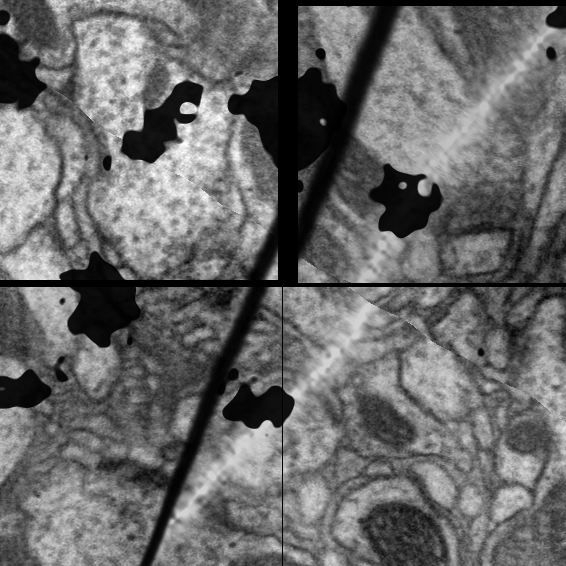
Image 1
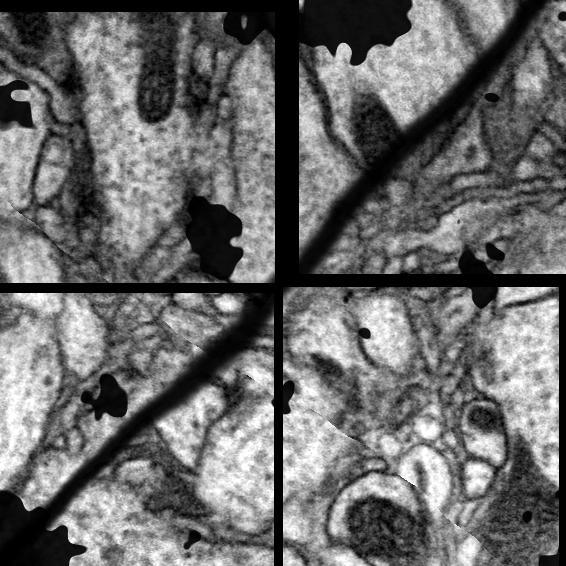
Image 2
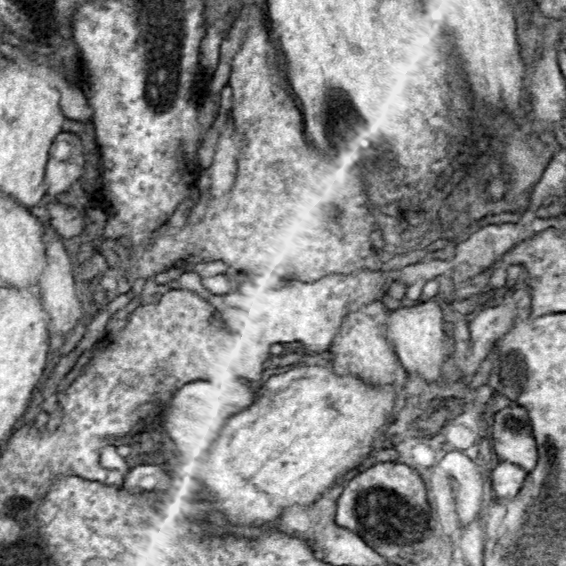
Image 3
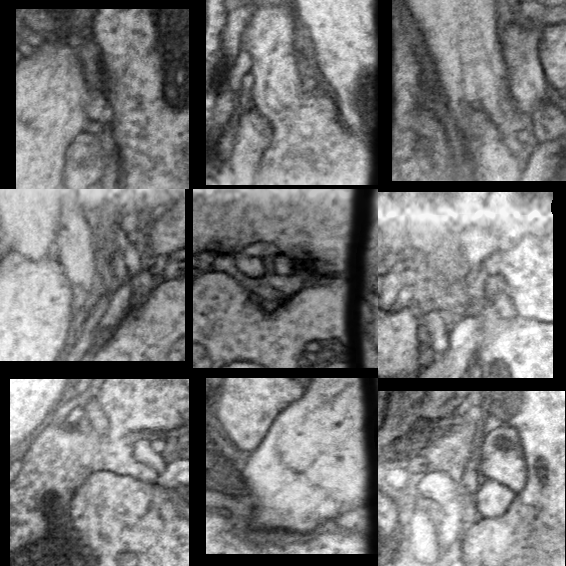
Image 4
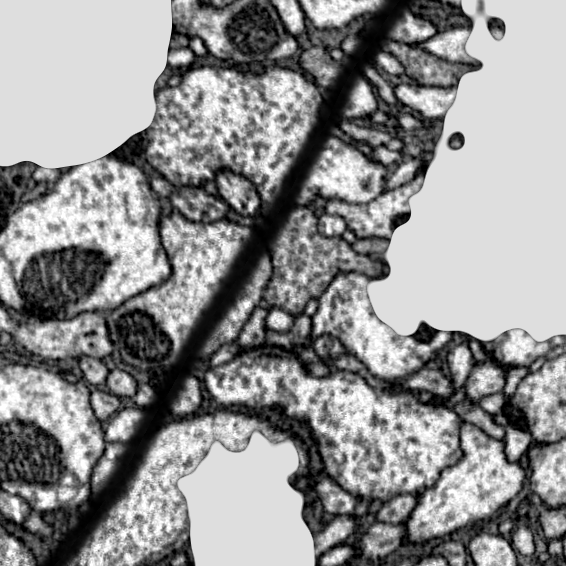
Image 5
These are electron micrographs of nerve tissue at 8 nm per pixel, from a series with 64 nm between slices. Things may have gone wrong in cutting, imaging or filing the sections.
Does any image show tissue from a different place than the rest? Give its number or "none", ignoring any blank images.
5

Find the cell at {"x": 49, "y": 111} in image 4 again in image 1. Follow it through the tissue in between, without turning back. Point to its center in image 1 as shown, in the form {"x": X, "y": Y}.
{"x": 9, "y": 189}

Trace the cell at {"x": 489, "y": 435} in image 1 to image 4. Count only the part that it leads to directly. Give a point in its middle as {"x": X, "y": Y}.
{"x": 434, "y": 323}

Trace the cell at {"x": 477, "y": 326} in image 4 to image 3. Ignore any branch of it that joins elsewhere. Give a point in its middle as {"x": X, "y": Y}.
{"x": 492, "y": 325}

